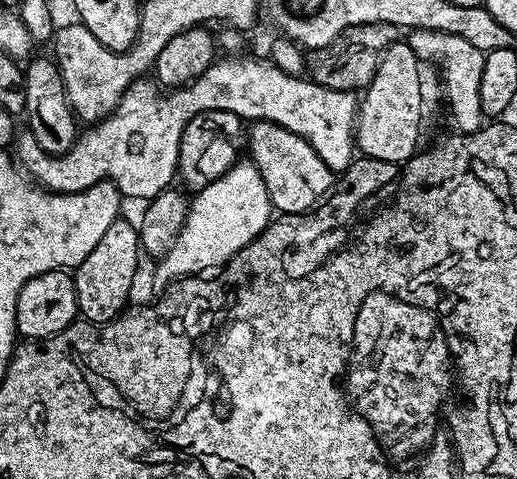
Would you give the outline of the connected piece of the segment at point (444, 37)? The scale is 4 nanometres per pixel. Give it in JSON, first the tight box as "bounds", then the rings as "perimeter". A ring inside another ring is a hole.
{"bounds":[407,30,487,134],"perimeter":[[[414,30],[408,35],[407,41],[418,60],[432,60],[436,63],[446,87],[454,86],[455,89],[461,90],[461,106],[453,106],[449,110],[454,124],[457,125],[454,127],[462,134],[473,134],[486,125],[487,115],[483,112],[483,104],[479,100],[479,84],[483,80],[486,51],[475,48],[475,44],[463,40],[463,36],[434,30]]]}

